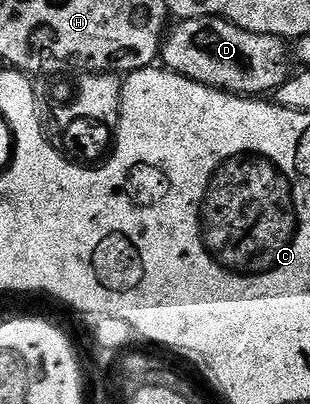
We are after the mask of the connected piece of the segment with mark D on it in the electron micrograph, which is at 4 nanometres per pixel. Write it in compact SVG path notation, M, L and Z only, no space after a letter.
M198 17L177 20L167 30L159 60L171 73L189 77L211 89L256 97L275 94L288 82L288 57L290 61L290 45L283 37L258 35L218 17Z

